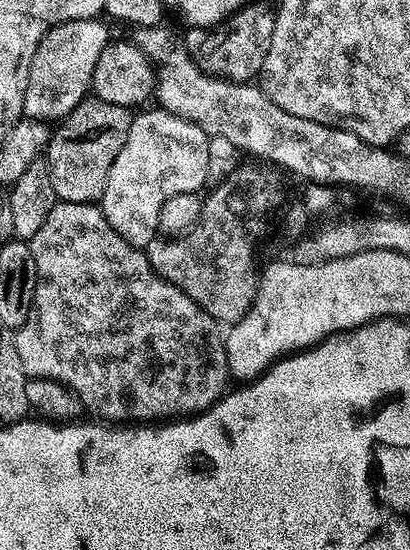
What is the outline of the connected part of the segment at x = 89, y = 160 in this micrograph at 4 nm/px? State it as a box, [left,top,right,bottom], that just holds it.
[47,97,133,204]

